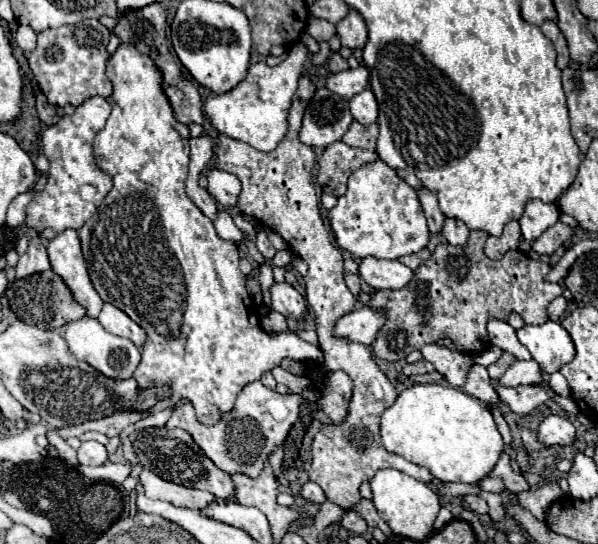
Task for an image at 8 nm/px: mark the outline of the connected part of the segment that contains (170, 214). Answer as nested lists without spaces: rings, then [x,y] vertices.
[[[122,44],[108,60],[106,76],[114,86],[112,114],[94,140],[94,160],[102,172],[112,176],[112,190],[98,206],[98,212],[80,228],[88,274],[104,302],[124,310],[148,332],[142,362],[138,364],[134,378],[138,380],[140,388],[172,388],[172,394],[160,400],[148,414],[188,398],[196,408],[198,420],[212,426],[224,412],[232,410],[238,392],[248,382],[258,380],[284,358],[312,360],[322,364],[324,354],[320,348],[300,340],[294,332],[268,336],[262,330],[252,298],[246,292],[246,276],[238,266],[240,256],[236,244],[222,240],[216,234],[212,220],[208,220],[208,216],[204,216],[184,192],[184,182],[188,176],[190,132],[184,124],[174,120],[168,98],[160,86],[162,74],[154,62],[140,54],[134,46]]]

